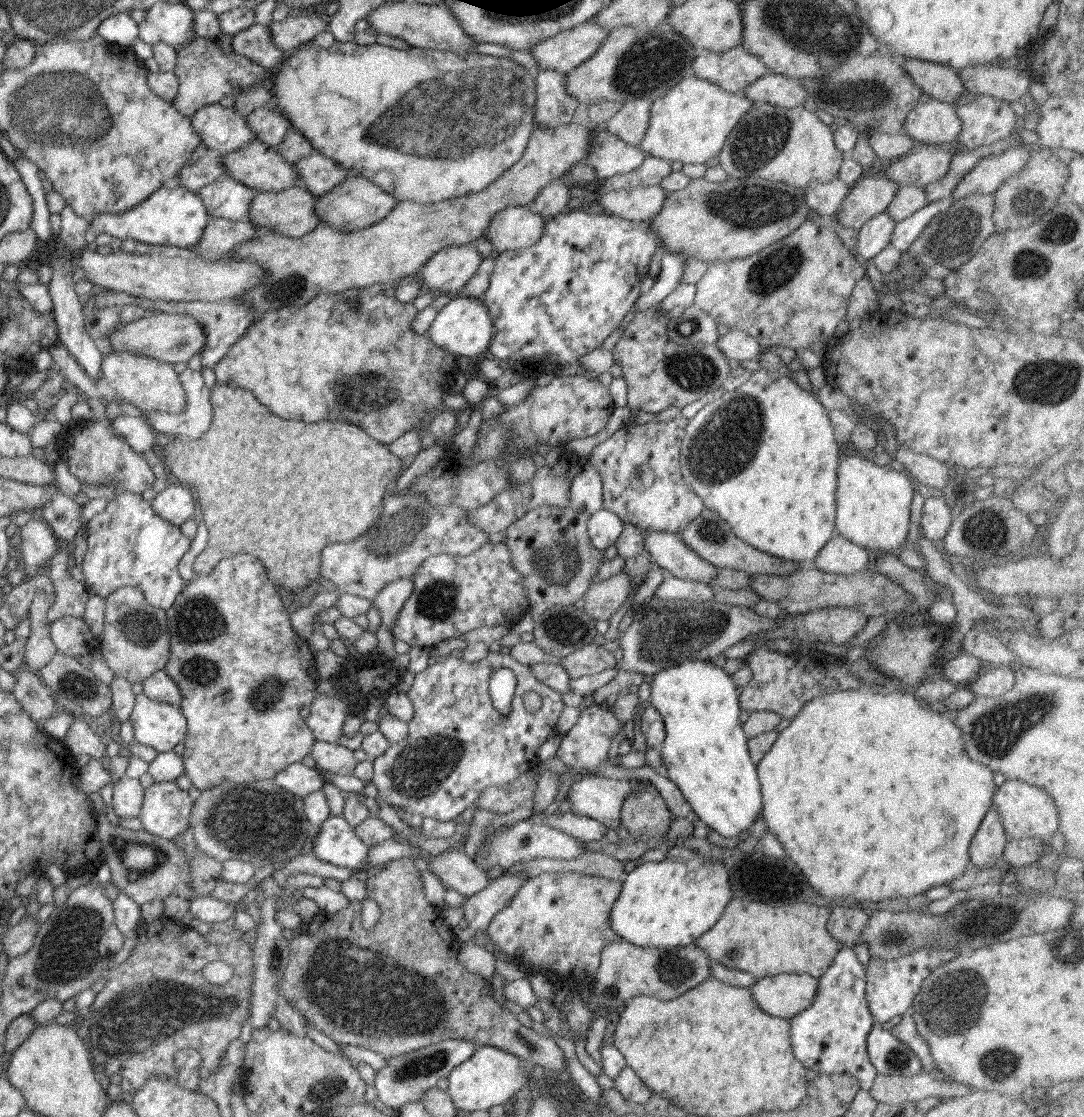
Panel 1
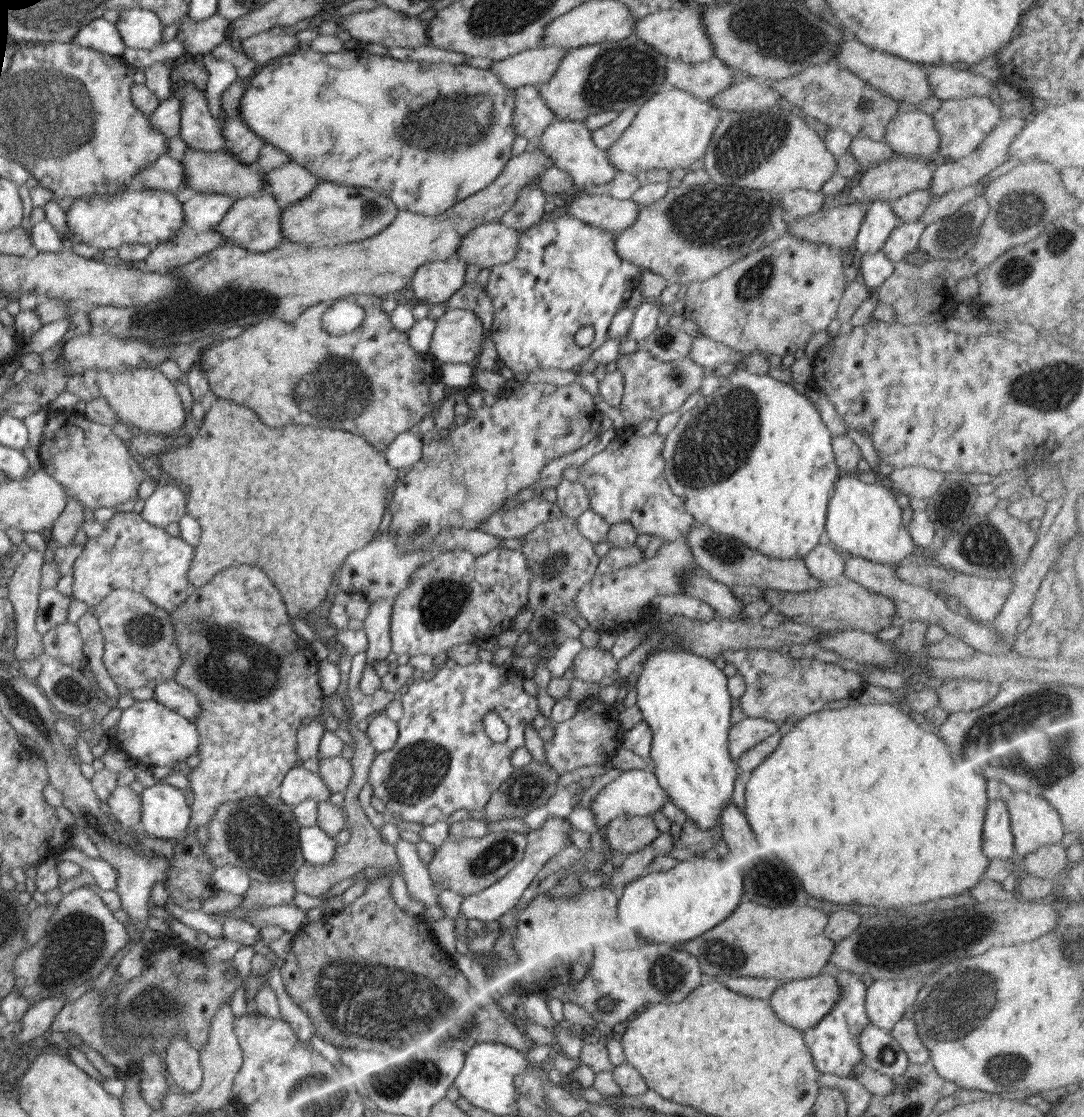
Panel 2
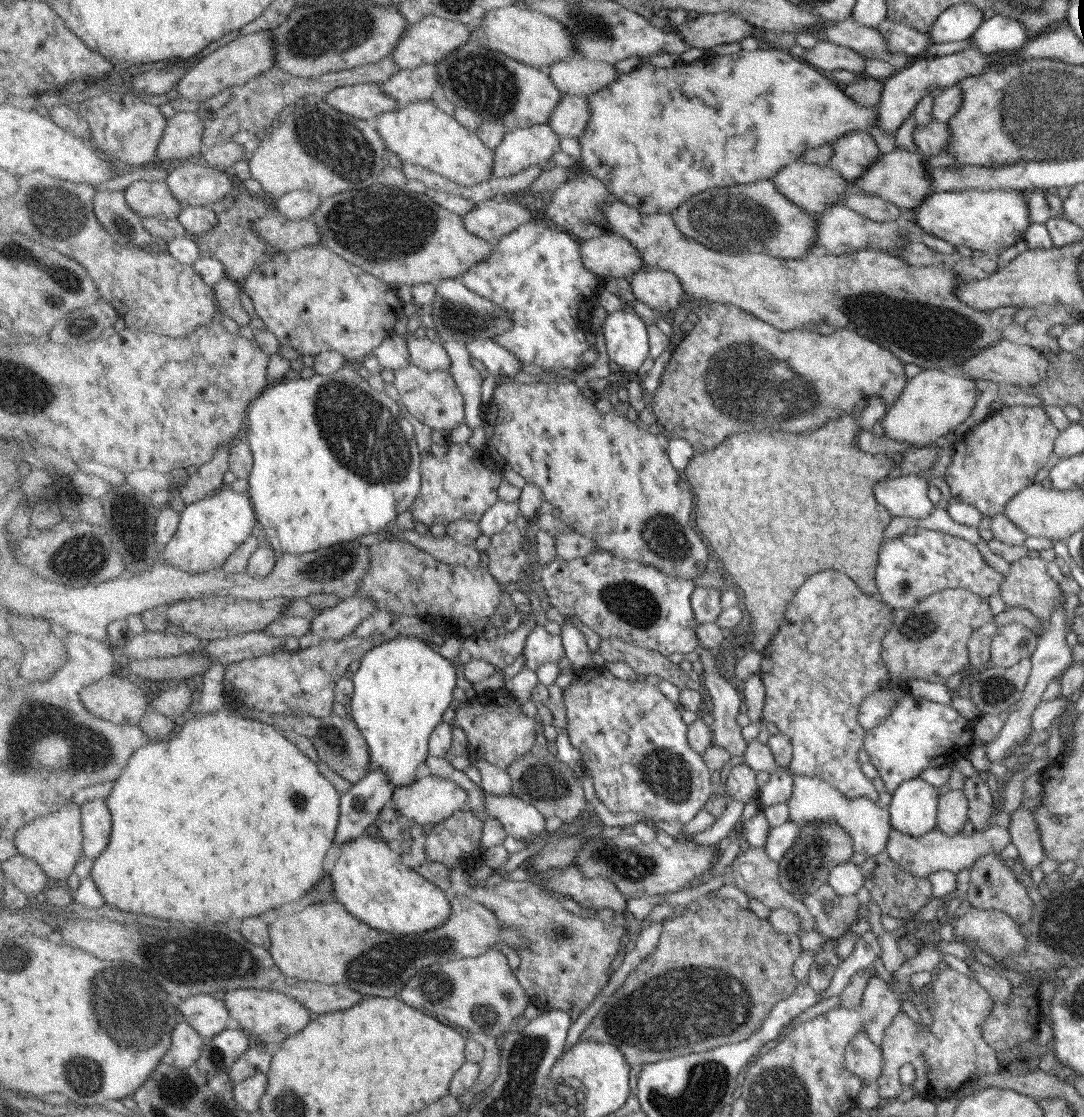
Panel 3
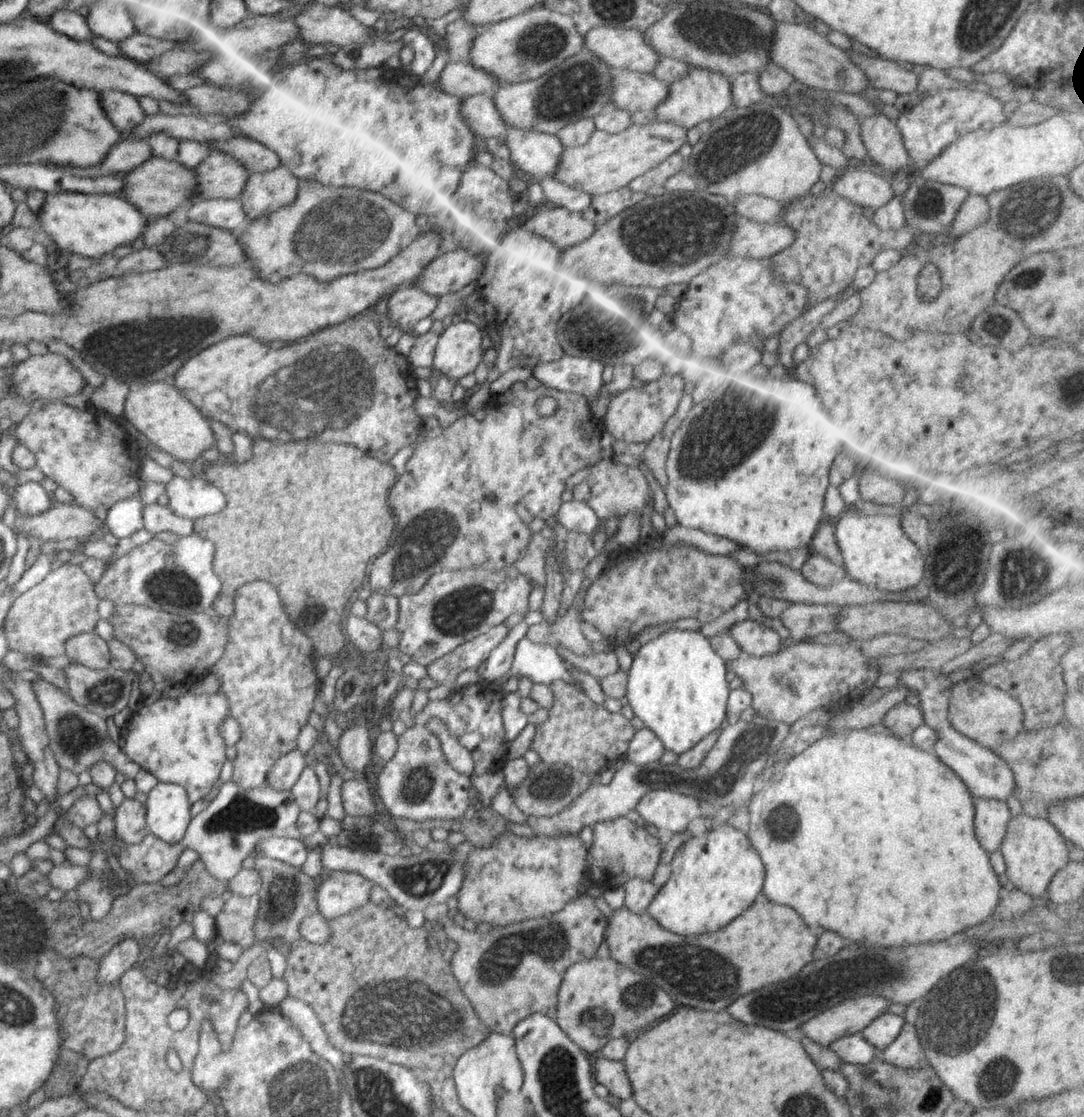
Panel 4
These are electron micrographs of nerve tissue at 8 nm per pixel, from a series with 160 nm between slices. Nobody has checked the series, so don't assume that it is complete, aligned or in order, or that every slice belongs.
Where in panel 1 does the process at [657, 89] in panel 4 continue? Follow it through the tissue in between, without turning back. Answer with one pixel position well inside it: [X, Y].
[735, 70]

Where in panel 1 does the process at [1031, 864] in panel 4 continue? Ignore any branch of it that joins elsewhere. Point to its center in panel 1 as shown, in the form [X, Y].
[1027, 812]

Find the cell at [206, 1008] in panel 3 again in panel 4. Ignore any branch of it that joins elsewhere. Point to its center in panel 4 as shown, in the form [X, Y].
[882, 1033]

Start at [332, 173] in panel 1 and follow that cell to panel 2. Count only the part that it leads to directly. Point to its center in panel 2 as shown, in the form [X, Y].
[292, 184]

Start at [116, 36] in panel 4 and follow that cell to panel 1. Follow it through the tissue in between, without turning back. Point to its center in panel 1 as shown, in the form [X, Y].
[170, 23]

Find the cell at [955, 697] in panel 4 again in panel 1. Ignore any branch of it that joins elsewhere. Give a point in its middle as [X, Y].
[999, 679]

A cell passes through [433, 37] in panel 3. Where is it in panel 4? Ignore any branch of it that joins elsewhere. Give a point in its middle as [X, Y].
[619, 49]

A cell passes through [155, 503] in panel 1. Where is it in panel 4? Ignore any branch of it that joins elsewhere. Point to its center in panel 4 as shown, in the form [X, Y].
[195, 499]

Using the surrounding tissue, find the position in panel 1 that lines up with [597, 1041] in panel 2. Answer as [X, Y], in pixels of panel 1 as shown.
[592, 1044]

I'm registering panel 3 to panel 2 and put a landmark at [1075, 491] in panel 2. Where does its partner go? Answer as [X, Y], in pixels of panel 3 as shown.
[3, 488]

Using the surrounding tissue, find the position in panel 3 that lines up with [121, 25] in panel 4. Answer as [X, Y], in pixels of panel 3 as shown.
[967, 23]

